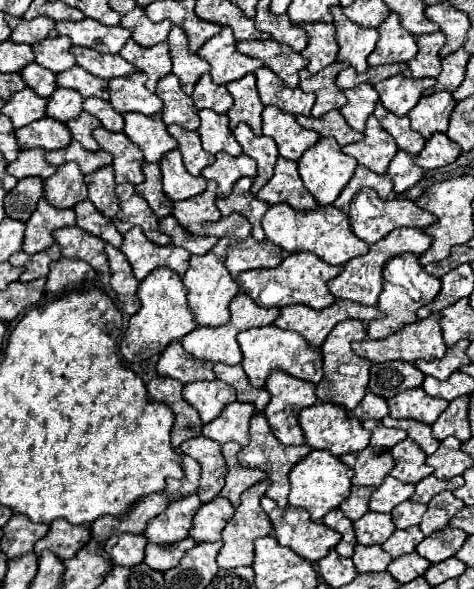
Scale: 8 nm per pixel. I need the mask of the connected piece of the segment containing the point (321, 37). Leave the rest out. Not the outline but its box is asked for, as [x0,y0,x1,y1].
[301,22,337,74]

